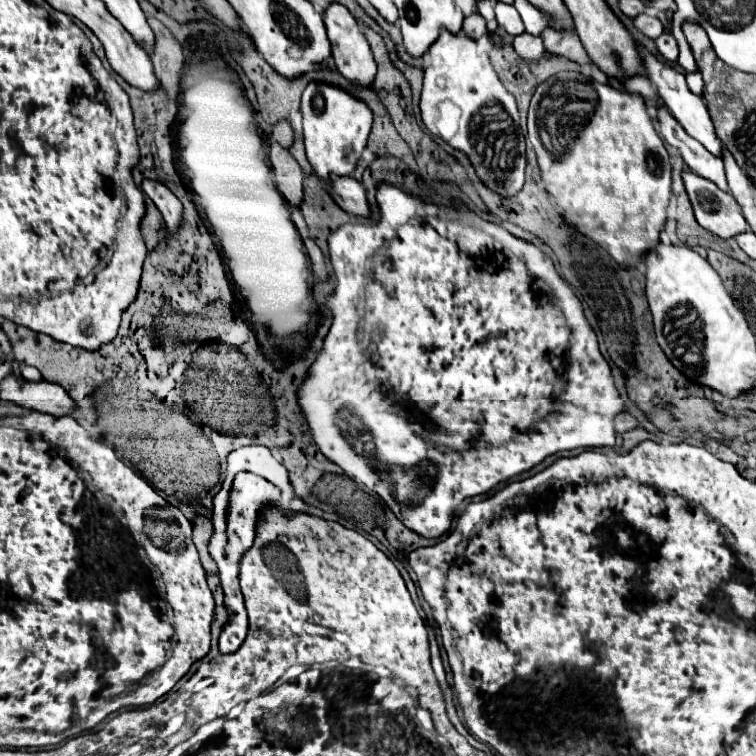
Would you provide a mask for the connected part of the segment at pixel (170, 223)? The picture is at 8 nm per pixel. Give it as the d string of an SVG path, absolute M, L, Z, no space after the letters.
M146 179L142 183L142 191L154 201L154 205L158 207L158 211L162 213L164 221L166 221L166 235L172 237L176 233L176 229L180 227L182 221L182 207L180 201L176 199L176 195L172 195L172 191L168 191L168 187Z

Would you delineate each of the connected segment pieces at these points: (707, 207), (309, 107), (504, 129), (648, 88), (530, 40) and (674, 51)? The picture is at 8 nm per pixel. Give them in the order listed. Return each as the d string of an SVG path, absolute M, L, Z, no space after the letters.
M682 171L682 179L702 229L708 229L720 239L736 237L748 229L748 223L730 193L720 191L712 181L700 179L692 171Z
M310 83L302 93L302 125L306 157L314 175L320 181L328 181L330 175L352 175L358 159L366 147L366 139L372 127L372 111L358 99L344 93L340 87Z
M442 31L428 49L422 71L424 83L418 107L428 133L440 137L452 149L462 151L488 189L506 199L516 197L524 185L526 145L520 131L516 99L500 83L488 53L464 33L448 35Z
M632 77L632 79L624 81L624 83L622 83L622 87L624 87L624 89L628 89L630 93L640 93L640 95L650 97L650 99L654 99L654 97L656 97L656 89L652 87L652 83L650 83L650 79L648 79L648 77Z
M522 33L522 35L514 37L514 47L516 47L516 53L526 61L536 61L544 53L544 45L542 45L540 35Z
M662 33L656 39L656 49L666 61L676 61L678 59L678 45L676 45L676 39L670 33Z

